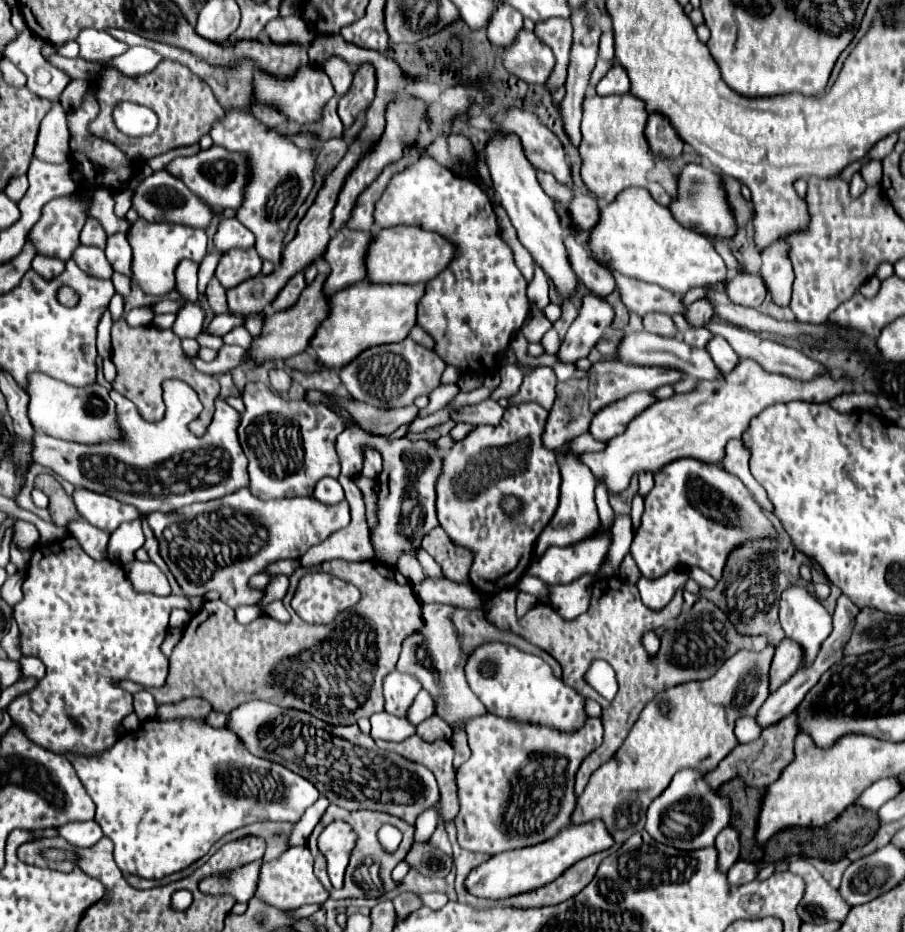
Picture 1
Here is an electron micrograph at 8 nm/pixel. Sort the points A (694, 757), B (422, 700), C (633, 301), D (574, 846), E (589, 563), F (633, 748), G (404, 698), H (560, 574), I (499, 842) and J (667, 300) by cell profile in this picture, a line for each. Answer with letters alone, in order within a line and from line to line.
A F
B
C J
D
E H
G
I

